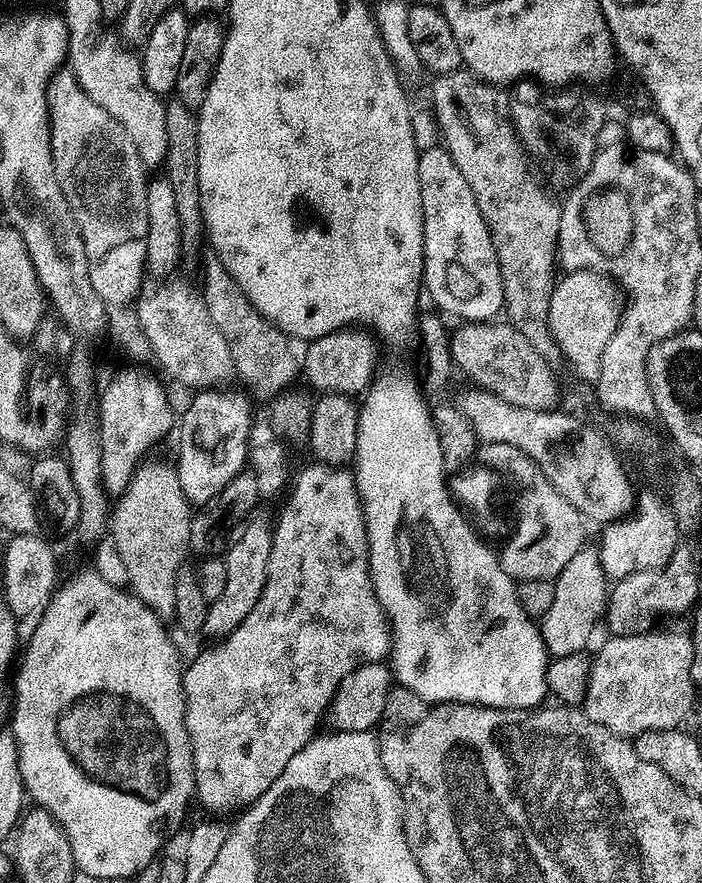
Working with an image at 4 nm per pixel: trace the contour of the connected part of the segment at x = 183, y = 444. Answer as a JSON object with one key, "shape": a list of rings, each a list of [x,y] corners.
{"shape":[[[228,386],[197,391],[193,395],[196,397],[189,402],[184,417],[181,420],[179,417],[180,453],[174,459],[174,467],[182,486],[182,494],[193,506],[209,505],[231,479],[245,471],[250,441],[253,439],[253,401],[247,391],[239,391],[231,392]]]}

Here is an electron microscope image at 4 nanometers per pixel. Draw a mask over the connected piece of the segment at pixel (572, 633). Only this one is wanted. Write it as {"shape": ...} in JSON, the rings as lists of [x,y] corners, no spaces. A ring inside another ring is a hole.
{"shape":[[[591,546],[580,548],[578,554],[574,554],[574,558],[570,558],[570,562],[566,562],[564,569],[554,577],[554,583],[554,604],[538,620],[542,642],[552,658],[584,652],[584,643],[592,627],[601,623],[610,591],[610,581],[602,570],[599,551]]]}

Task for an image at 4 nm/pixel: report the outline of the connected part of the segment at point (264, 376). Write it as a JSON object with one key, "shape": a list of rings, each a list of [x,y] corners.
{"shape":[[[208,254],[204,260],[204,288],[202,287],[204,305],[214,326],[226,338],[226,346],[230,346],[230,358],[235,375],[245,389],[257,401],[271,401],[272,397],[291,388],[298,380],[298,356],[292,353],[293,341],[281,328],[275,328],[268,319],[244,297],[238,282],[222,266],[222,262],[214,254]]]}

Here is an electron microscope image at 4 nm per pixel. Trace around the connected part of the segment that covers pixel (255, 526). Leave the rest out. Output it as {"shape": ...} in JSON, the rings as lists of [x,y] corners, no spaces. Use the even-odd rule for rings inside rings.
{"shape":[[[256,516],[253,520],[245,519],[239,525],[240,533],[231,537],[227,545],[228,552],[223,553],[226,562],[226,587],[218,598],[210,601],[206,610],[205,624],[202,629],[203,635],[219,638],[228,636],[242,622],[246,622],[246,614],[258,606],[258,598],[262,598],[262,590],[266,586],[268,567],[270,566],[270,550],[272,549],[272,529],[274,527],[271,519],[264,516]],[[232,542],[232,545],[230,545]]]}

